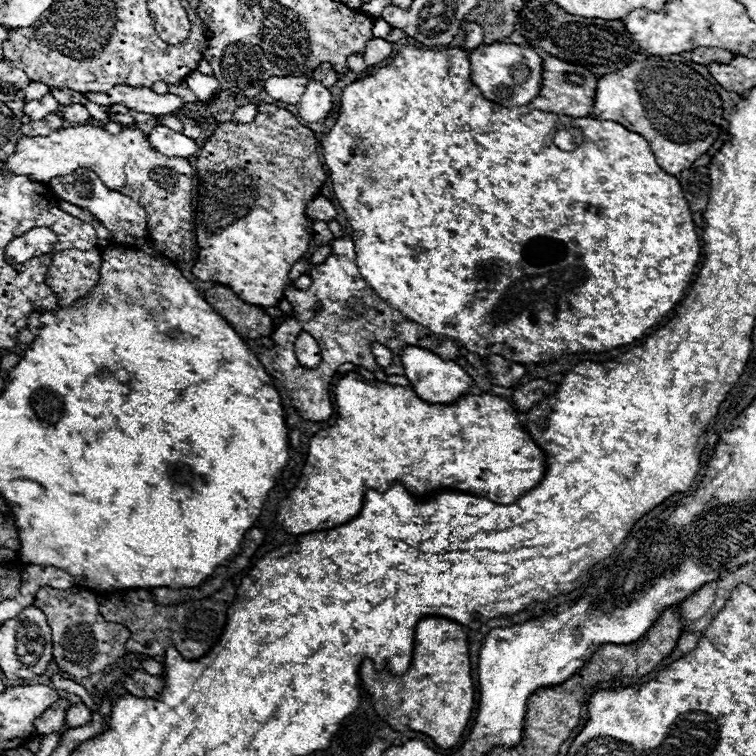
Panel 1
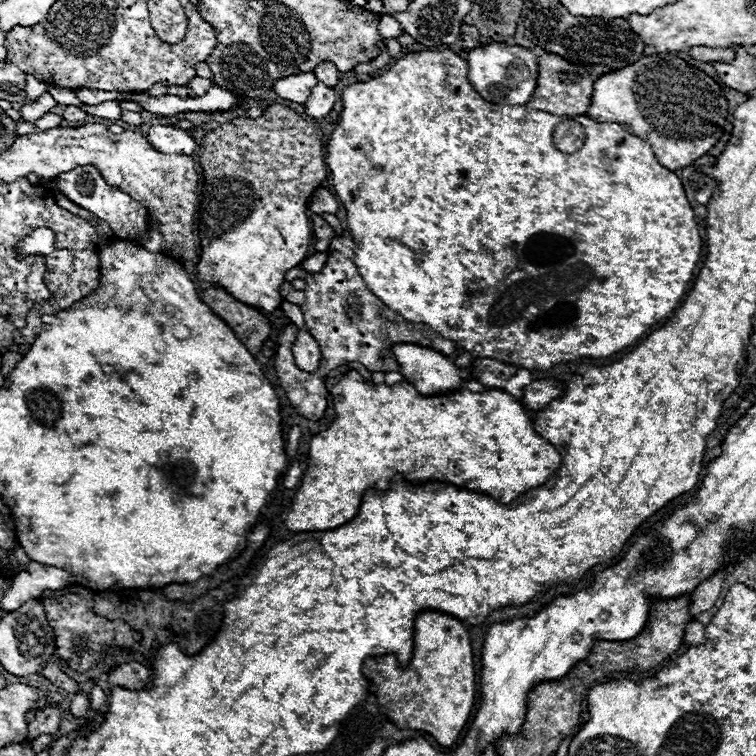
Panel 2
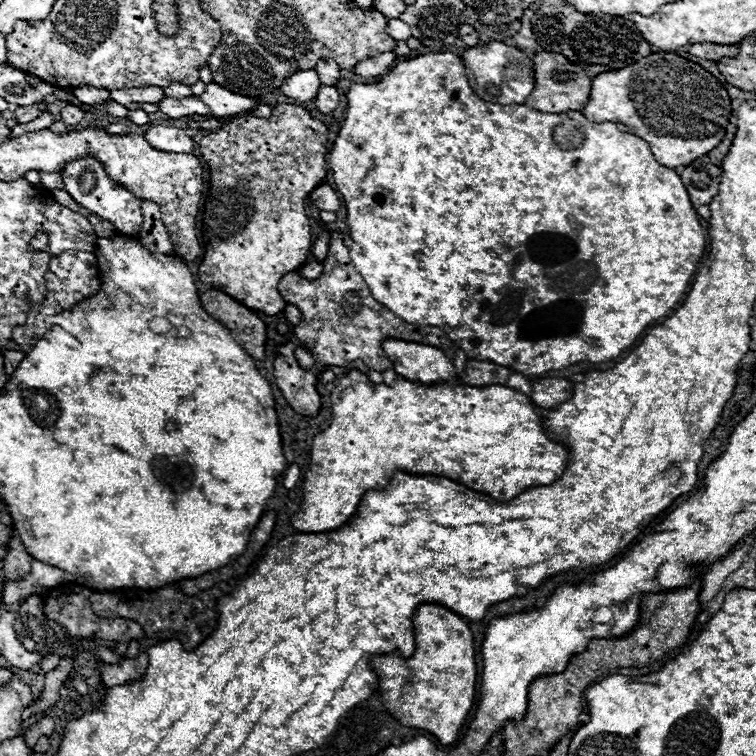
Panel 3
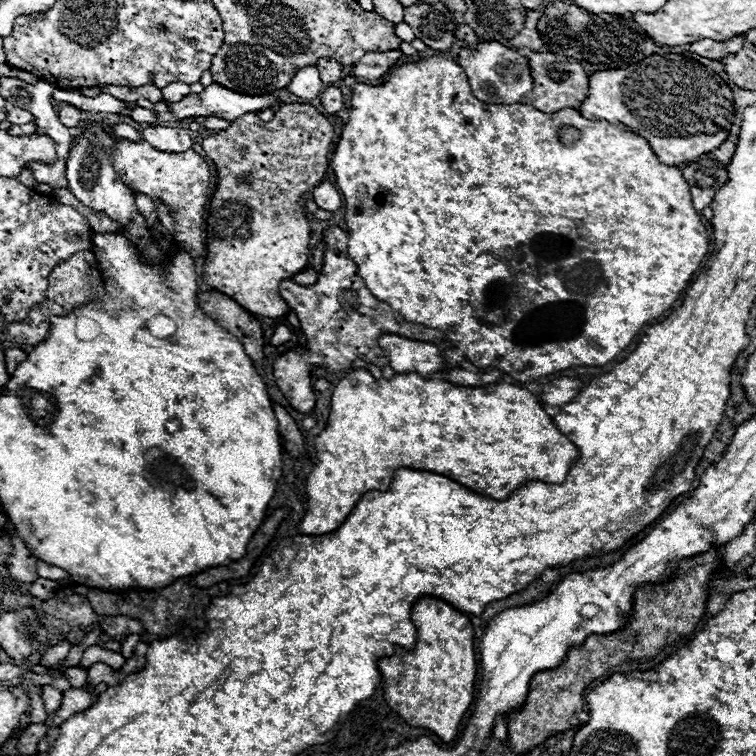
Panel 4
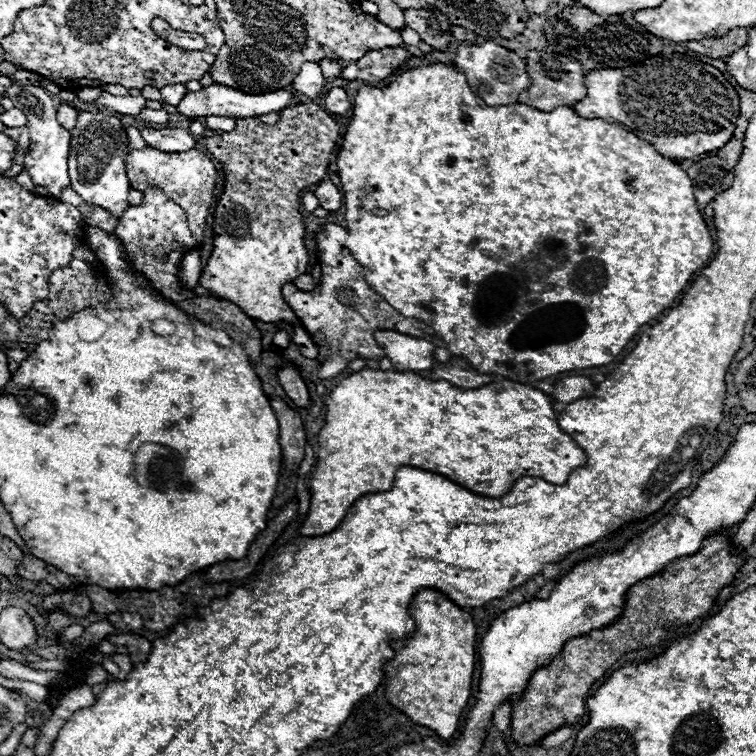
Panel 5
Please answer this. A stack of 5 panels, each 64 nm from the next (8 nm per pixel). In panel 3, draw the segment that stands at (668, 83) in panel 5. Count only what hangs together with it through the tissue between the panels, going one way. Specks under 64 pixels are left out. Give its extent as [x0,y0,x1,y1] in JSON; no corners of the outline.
[582,54,732,168]

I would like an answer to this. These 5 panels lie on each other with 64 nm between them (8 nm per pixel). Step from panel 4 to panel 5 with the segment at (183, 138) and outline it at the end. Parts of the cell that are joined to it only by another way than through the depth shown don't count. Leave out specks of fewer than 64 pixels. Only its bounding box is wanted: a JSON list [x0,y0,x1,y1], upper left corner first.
[140,128,196,152]

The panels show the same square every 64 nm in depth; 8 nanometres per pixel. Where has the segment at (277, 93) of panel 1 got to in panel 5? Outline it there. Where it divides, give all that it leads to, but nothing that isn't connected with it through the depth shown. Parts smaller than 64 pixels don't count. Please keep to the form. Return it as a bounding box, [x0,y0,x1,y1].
[292,62,324,98]

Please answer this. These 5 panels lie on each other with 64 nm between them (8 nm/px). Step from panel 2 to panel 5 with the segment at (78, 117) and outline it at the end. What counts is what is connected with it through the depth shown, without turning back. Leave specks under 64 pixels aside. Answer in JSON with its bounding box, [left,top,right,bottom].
[58,104,78,128]

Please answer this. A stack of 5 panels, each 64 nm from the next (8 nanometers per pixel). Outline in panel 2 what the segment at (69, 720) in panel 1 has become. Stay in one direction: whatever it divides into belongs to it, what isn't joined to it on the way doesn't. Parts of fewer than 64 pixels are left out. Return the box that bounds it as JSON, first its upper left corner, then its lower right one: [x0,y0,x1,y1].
[70,692,90,718]

